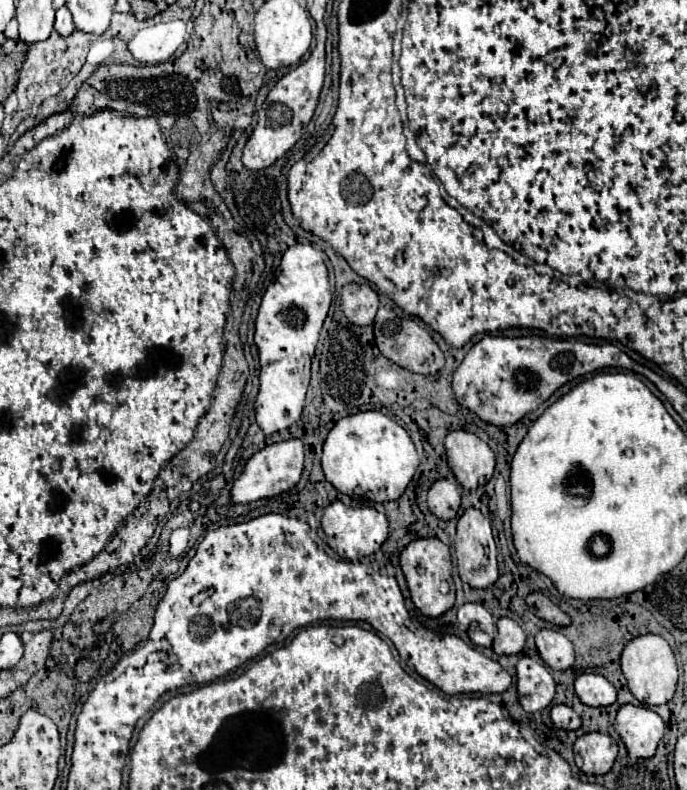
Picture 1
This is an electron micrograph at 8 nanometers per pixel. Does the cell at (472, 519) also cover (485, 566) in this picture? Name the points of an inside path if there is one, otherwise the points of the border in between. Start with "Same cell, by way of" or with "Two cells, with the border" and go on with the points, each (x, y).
Same cell, by way of (472, 533)

